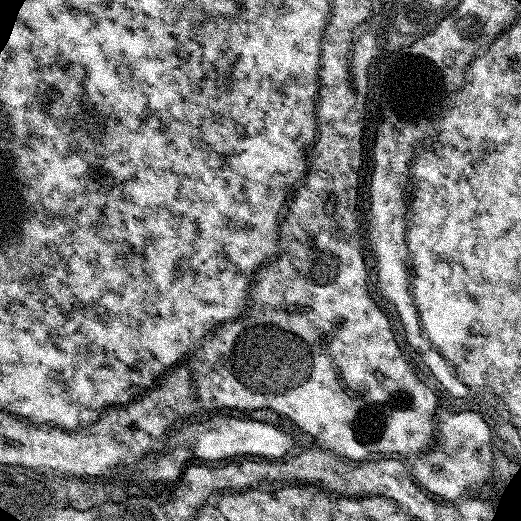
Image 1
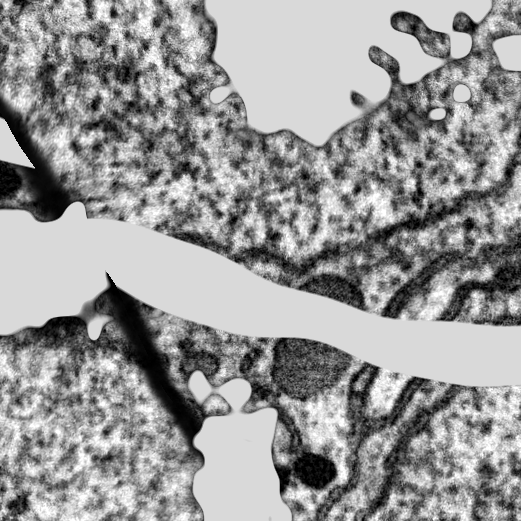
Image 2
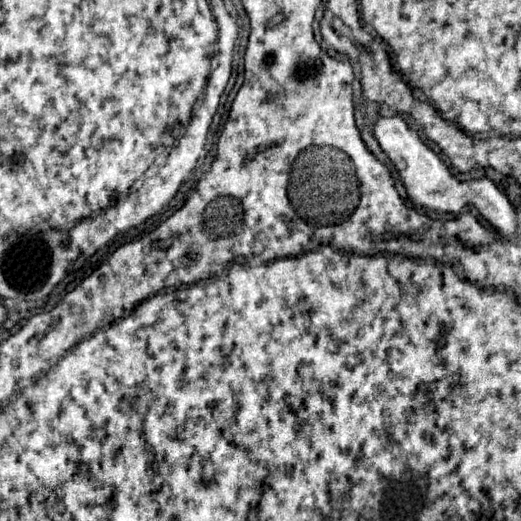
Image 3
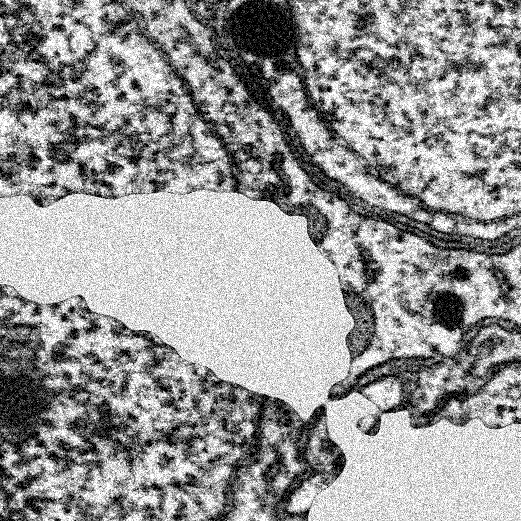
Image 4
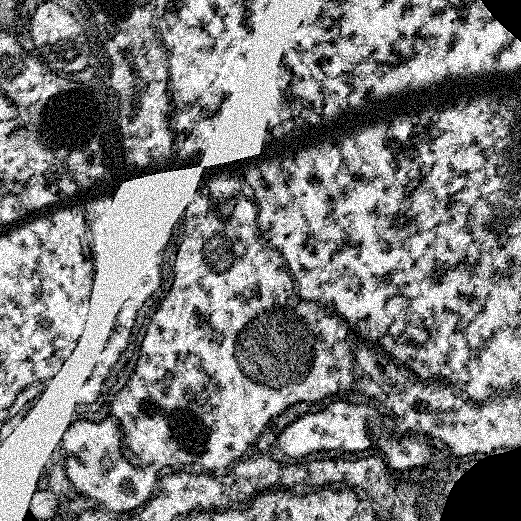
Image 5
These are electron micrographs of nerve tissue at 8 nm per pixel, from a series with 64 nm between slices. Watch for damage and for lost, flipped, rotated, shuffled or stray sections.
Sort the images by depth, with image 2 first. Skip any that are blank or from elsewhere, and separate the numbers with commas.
2, 1, 5, 4, 3

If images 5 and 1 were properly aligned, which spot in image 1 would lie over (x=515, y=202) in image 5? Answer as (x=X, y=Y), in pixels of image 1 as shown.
(x=19, y=250)

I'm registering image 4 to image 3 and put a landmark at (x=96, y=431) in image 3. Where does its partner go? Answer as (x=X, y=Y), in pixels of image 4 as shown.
(x=92, y=94)

